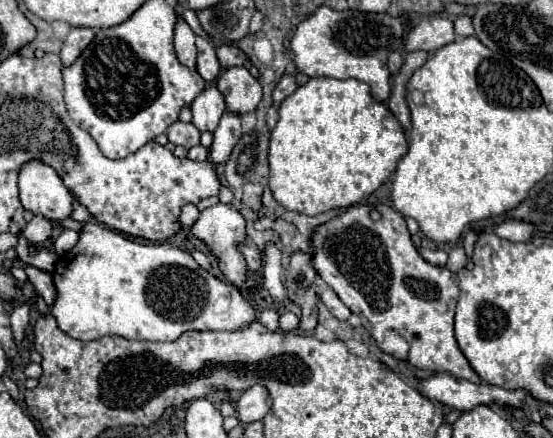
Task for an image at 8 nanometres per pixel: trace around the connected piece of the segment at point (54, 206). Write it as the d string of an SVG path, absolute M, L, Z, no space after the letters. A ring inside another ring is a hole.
M29 161L21 167L19 199L27 211L49 217L49 221L63 221L73 209L73 195L61 177L39 161Z

